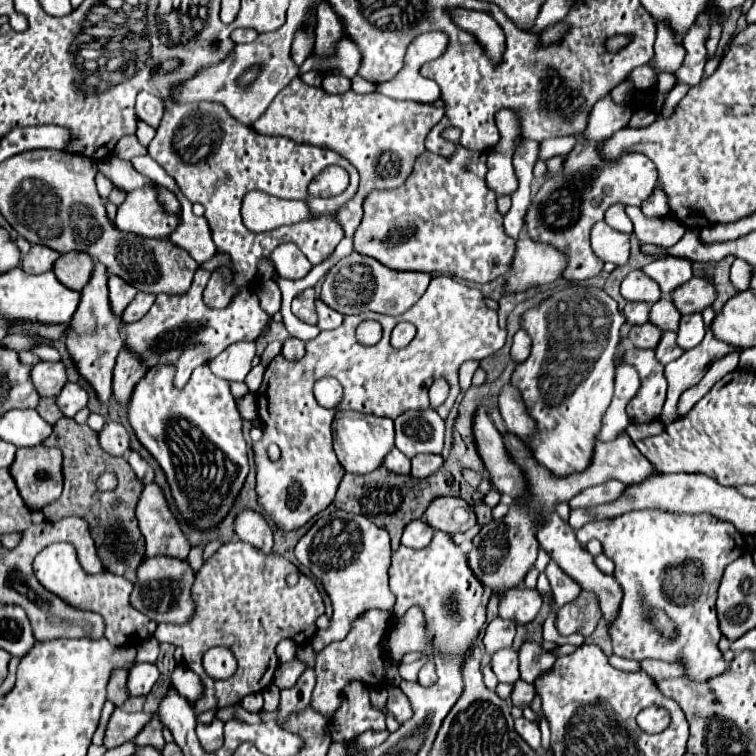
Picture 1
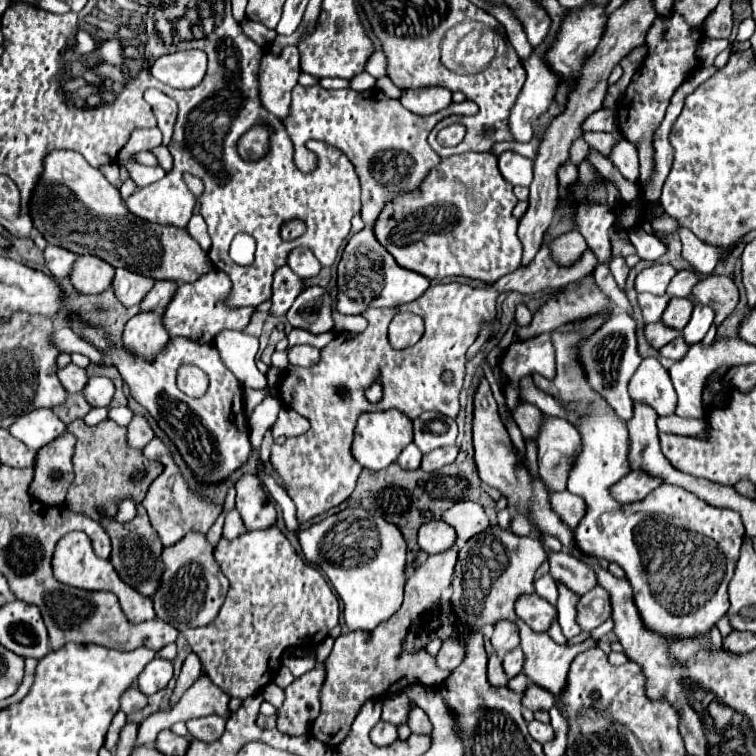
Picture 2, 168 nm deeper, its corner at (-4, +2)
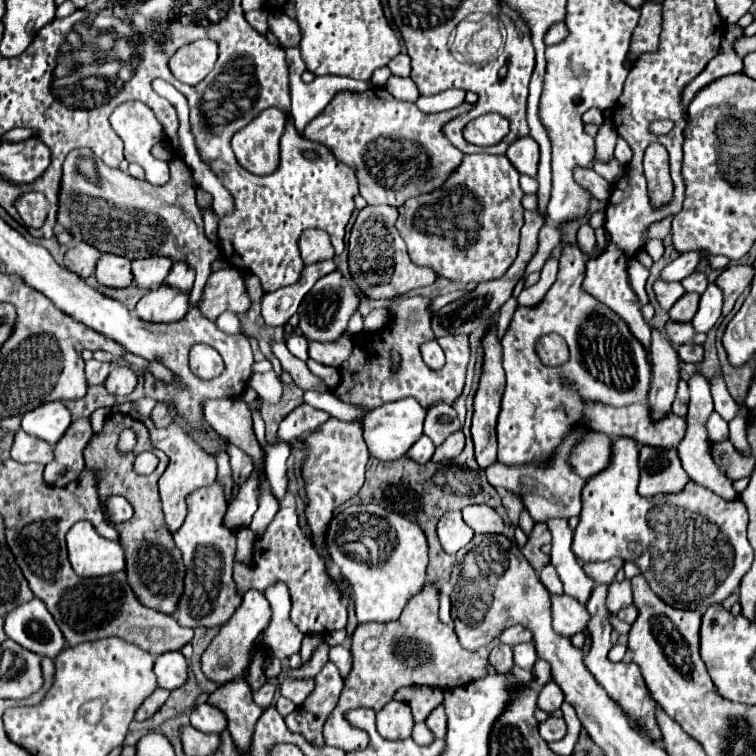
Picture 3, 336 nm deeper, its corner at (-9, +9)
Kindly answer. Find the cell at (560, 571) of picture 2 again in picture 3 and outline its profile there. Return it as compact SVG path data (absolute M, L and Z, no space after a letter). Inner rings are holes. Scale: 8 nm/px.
M613 558L607 562L587 562L587 564L583 564L583 572L595 584L611 584L621 566L623 566L623 560L619 560L619 558Z

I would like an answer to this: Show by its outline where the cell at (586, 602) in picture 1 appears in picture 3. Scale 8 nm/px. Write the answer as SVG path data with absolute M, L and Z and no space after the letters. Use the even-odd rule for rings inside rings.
M629 580L611 582L609 584L609 590L607 590L607 598L605 598L607 610L611 614L617 614L621 608L631 606L631 604L633 604L633 596L631 596L631 584L629 584Z

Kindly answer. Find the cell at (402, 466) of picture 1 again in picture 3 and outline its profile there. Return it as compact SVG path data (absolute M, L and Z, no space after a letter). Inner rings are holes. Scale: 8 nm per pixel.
M421 436L421 438L411 446L411 450L407 452L407 456L413 458L415 462L419 462L419 464L425 464L425 462L431 460L433 452L435 452L433 442L431 442L427 436Z

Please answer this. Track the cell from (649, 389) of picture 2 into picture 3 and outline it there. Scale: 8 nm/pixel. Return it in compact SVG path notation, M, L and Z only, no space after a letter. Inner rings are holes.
M679 380L677 384L677 396L673 402L673 414L675 416L685 416L687 414L687 404L689 404L689 388L685 380Z

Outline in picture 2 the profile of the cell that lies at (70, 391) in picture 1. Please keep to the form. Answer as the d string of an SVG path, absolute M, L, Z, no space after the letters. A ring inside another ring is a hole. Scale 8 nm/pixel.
M90 377L86 389L84 389L84 397L92 407L108 407L112 397L114 397L114 383L108 377Z

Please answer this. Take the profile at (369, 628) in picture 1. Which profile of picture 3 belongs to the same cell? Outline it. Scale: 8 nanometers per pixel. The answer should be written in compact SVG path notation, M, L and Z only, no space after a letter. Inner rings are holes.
M425 582L425 586L409 598L411 614L405 610L405 614L393 622L365 622L357 626L351 638L351 672L343 678L345 686L341 698L323 724L323 740L327 746L343 748L345 752L363 750L367 746L367 734L351 726L345 714L361 706L381 710L401 686L433 686L447 690L487 676L487 660L477 652L463 650L455 632L439 620L439 596L441 590ZM407 640L411 640L411 648Z

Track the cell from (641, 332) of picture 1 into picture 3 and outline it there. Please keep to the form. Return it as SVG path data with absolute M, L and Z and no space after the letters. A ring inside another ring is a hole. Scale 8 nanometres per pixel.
M667 322L665 324L665 334L667 338L671 340L671 344L677 348L679 344L685 344L685 342L691 342L695 330L691 328L691 324L683 324L683 322Z

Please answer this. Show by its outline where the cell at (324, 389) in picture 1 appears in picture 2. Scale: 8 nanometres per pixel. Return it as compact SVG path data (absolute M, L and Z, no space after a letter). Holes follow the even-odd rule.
M380 411L380 413L364 413L358 419L356 435L352 443L352 455L354 459L372 471L386 469L390 463L398 459L398 455L404 451L406 445L412 443L412 419L408 415L402 415L402 411Z

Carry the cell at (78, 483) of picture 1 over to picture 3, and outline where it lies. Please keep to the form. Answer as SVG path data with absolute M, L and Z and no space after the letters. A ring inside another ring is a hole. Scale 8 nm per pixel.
M113 412L107 416L103 430L99 434L93 434L93 438L85 446L83 454L85 454L87 468L97 474L99 498L105 500L111 494L119 494L119 496L127 498L127 502L133 506L133 518L123 524L117 524L117 530L119 530L119 544L125 550L125 564L127 564L125 572L129 576L129 584L131 584L135 596L147 608L155 608L159 612L173 614L175 600L179 600L179 592L183 592L183 560L181 560L181 552L175 548L173 536L163 520L159 494L157 494L157 480L165 472L169 458L165 456L165 452L157 450L151 444L149 430L145 424L141 424L139 420L135 420L127 414L121 414L121 412ZM123 428L133 428L137 432L137 446L131 454L125 454L125 456L121 456L117 452L117 438ZM143 450L151 450L159 456L159 466L149 476L139 476L133 472L133 460Z

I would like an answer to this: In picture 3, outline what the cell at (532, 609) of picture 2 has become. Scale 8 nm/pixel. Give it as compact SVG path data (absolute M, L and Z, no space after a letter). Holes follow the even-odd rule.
M551 594L551 618L553 618L553 630L563 636L573 636L577 632L583 632L587 626L587 608L571 596L557 596Z

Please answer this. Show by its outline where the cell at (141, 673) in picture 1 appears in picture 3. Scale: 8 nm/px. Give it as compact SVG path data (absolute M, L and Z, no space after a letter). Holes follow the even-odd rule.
M165 652L157 656L153 672L159 688L175 690L187 680L187 660L181 652Z

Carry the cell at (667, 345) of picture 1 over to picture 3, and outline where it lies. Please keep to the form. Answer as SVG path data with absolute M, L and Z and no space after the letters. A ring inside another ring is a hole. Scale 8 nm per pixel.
M681 344L677 352L685 362L699 362L703 358L703 346L697 344Z

